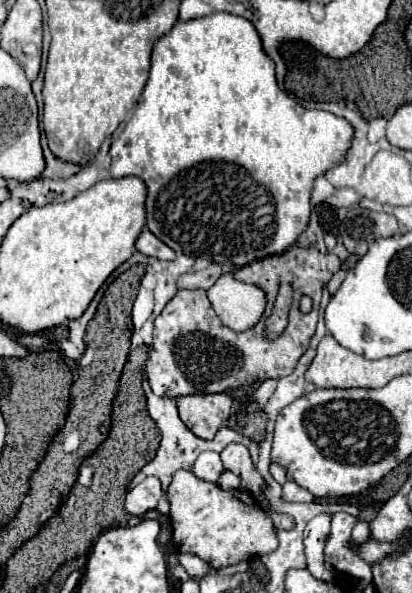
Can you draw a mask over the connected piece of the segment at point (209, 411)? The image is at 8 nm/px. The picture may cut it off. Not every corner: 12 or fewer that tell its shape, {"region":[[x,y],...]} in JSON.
{"region":[[228,394],[180,396],[180,420],[212,440],[232,412]]}

